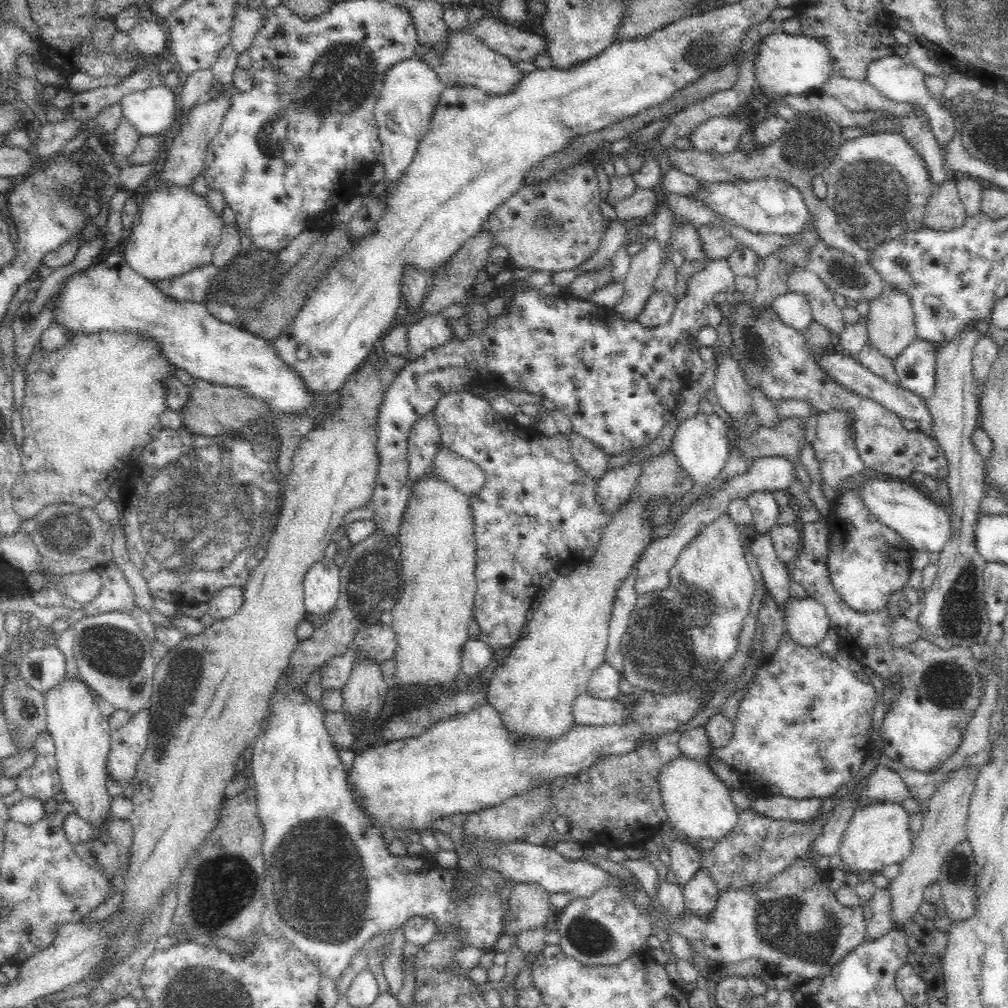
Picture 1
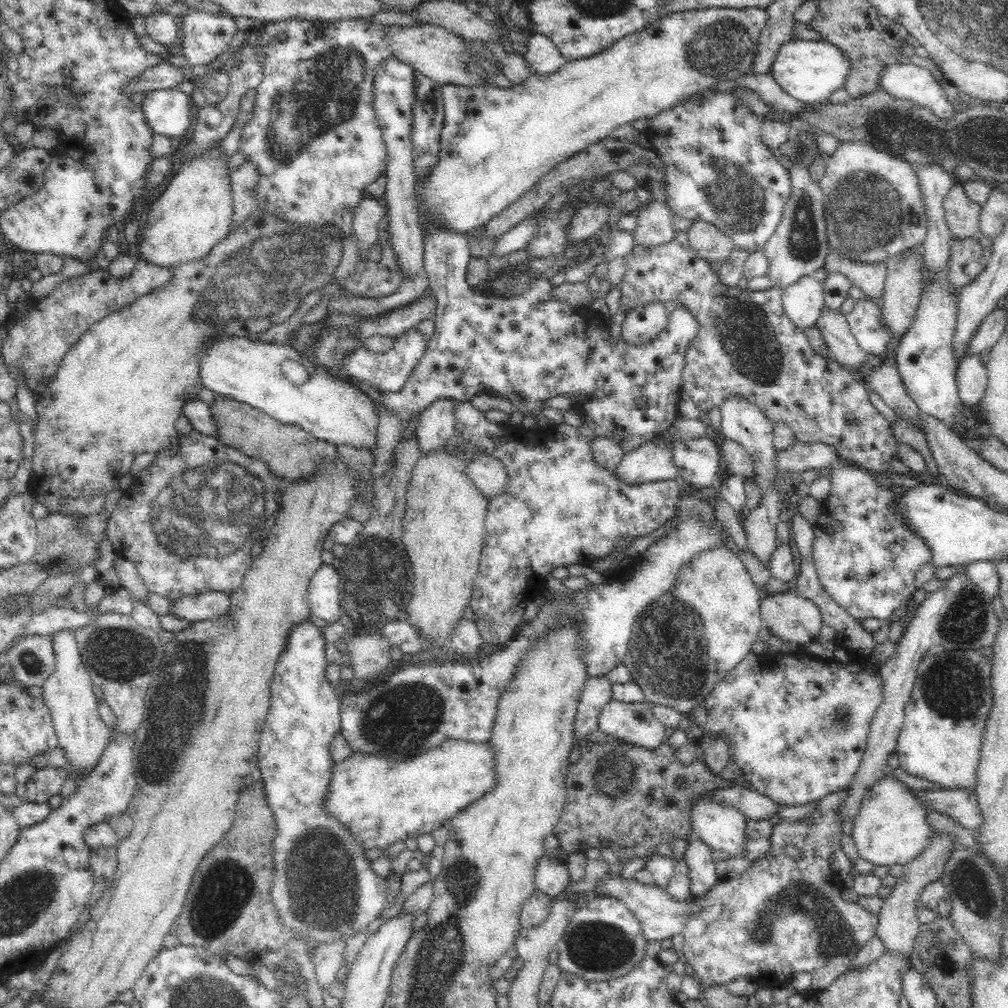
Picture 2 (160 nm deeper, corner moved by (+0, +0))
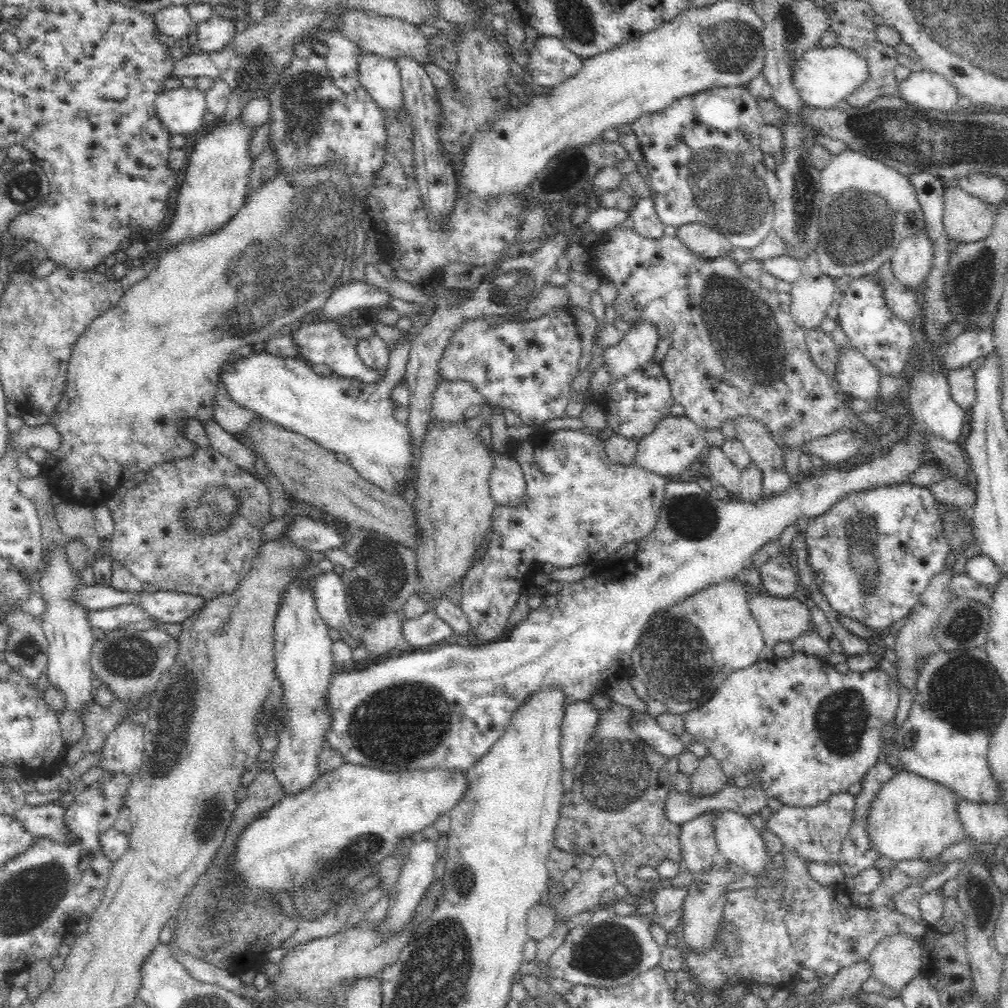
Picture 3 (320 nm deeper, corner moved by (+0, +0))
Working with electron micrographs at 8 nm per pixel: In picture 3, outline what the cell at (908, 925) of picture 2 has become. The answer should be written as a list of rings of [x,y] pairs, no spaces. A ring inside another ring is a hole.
[[[896,933],[887,936],[878,943],[878,948],[874,948],[868,960],[870,977],[900,998],[906,984],[921,974],[923,951],[924,948],[910,935]]]

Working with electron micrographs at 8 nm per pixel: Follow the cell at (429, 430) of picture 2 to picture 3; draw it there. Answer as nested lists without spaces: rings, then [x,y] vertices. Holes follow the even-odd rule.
[[[441,380],[433,392],[432,417],[434,421],[460,422],[470,406],[485,404],[476,387],[464,380]]]

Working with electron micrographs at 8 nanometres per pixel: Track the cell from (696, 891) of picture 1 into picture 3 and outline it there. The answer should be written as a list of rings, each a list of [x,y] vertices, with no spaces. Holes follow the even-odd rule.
[[[711,811],[691,818],[681,825],[679,836],[682,850],[682,863],[691,872],[708,869],[720,853],[714,835],[714,822],[720,816],[718,811]]]

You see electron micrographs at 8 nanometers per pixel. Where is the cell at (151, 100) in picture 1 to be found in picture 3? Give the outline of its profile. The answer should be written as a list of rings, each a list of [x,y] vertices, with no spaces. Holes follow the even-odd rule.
[[[186,83],[181,87],[164,90],[156,97],[156,112],[163,125],[172,135],[186,135],[195,133],[203,126],[202,116],[207,111],[205,93],[200,91],[195,84]]]

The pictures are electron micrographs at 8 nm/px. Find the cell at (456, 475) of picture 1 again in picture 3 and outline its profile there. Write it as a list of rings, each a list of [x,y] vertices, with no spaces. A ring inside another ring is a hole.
[[[494,455],[496,468],[492,470],[490,490],[497,505],[519,507],[525,501],[526,479],[520,463],[513,456]]]

